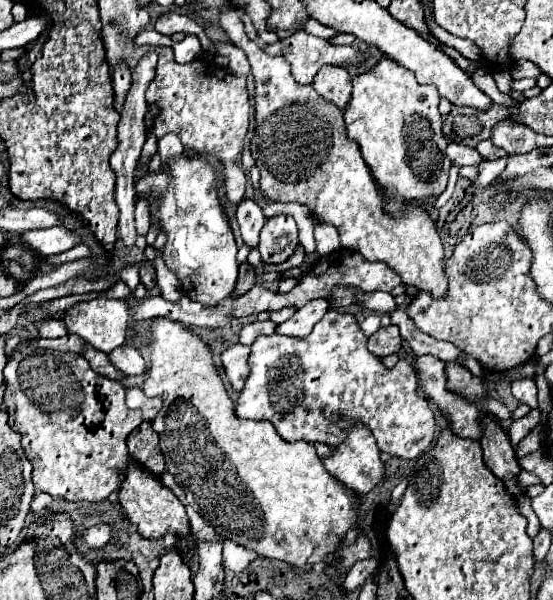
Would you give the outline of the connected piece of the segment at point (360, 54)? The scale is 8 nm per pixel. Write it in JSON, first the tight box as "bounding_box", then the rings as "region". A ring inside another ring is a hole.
{"bounding_box":[277,31,369,85],"region":[[[295,31],[289,37],[277,43],[281,55],[291,65],[291,75],[301,85],[311,85],[317,69],[323,65],[339,65],[353,67],[363,65],[369,57],[369,51],[355,49],[351,45],[333,45],[325,39],[309,35],[307,31]]]}

